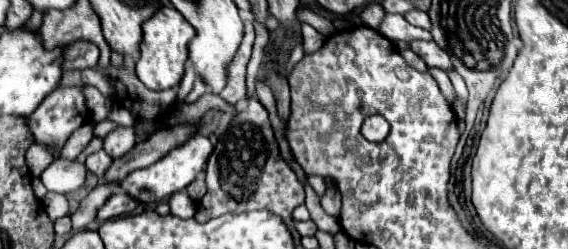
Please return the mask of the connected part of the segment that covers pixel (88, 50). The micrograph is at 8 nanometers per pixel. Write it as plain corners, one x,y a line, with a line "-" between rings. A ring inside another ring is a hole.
78,40
68,44
66,48
66,58
64,58
64,70
74,70
74,68
86,68
86,66
96,66
98,64
98,46
90,44
86,40

